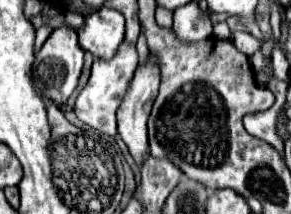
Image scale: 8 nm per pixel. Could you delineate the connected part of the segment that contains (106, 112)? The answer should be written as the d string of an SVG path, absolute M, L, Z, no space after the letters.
M122 42L122 46L118 48L118 54L112 60L96 58L92 64L90 80L76 98L76 106L74 106L76 116L90 128L94 128L102 134L108 134L108 136L116 136L116 112L118 112L122 100L126 98L126 88L130 86L130 80L132 80L136 68L138 68L136 48L126 42Z

